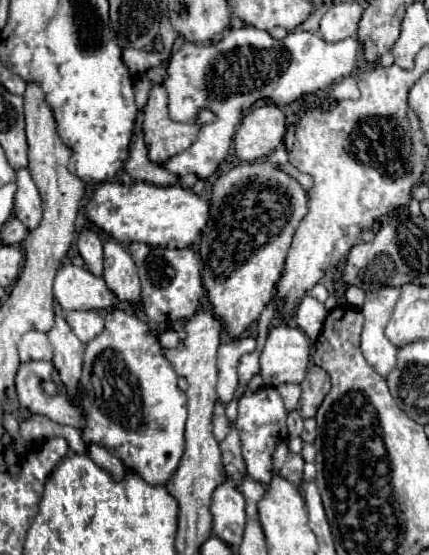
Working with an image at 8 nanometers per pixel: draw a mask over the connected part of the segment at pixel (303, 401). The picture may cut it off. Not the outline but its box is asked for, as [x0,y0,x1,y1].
[298,367,330,417]

